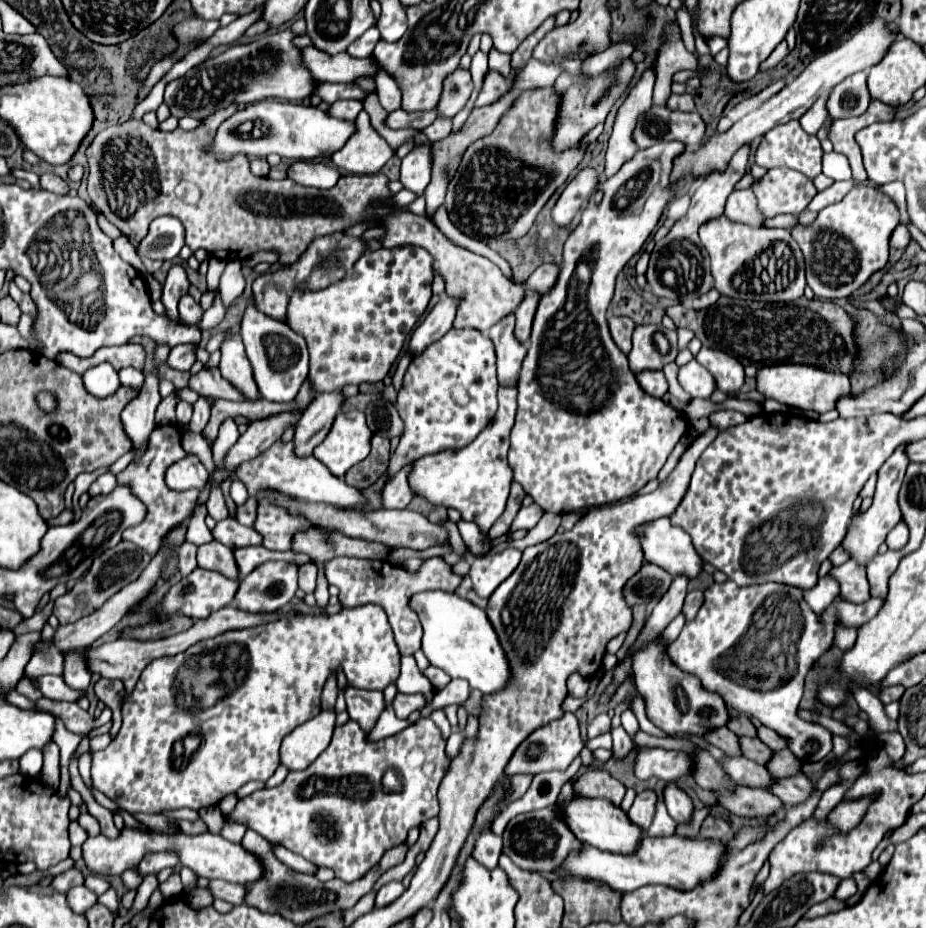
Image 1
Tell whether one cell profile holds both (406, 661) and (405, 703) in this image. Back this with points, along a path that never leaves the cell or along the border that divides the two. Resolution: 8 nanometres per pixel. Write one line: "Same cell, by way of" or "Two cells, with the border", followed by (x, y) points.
Two cells, with the border (399, 692), (402, 692), (403, 694), (426, 693), (426, 695), (428, 695), (429, 704)

